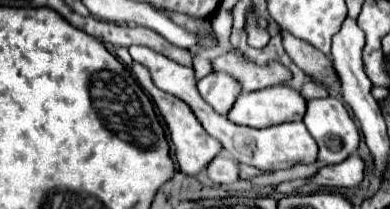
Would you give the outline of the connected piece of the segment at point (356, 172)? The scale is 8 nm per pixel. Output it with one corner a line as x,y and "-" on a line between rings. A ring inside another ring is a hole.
351,154
351,158
343,160
341,164
323,166
313,178
313,184
319,186
333,186
333,188
353,188
363,182
365,164
359,154

